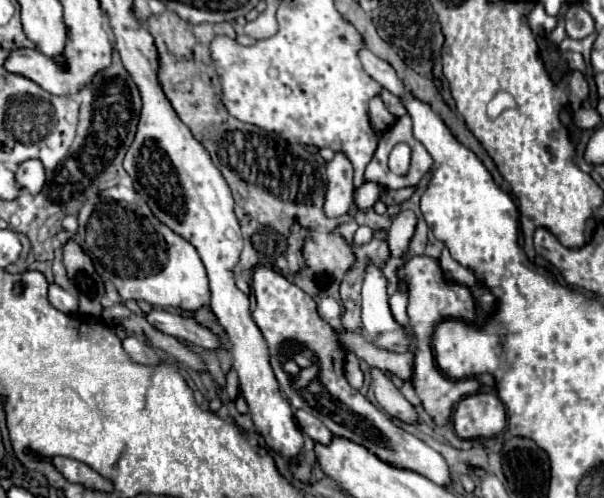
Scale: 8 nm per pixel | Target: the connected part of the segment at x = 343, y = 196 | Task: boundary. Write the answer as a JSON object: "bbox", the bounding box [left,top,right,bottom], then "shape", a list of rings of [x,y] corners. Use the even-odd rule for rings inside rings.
{"bbox":[323,153,353,217],"shape":[[[337,153],[333,157],[331,163],[327,163],[327,193],[325,193],[325,205],[323,211],[327,217],[341,217],[349,211],[351,203],[353,203],[353,165],[349,163],[349,159],[345,159],[345,155]]]}

